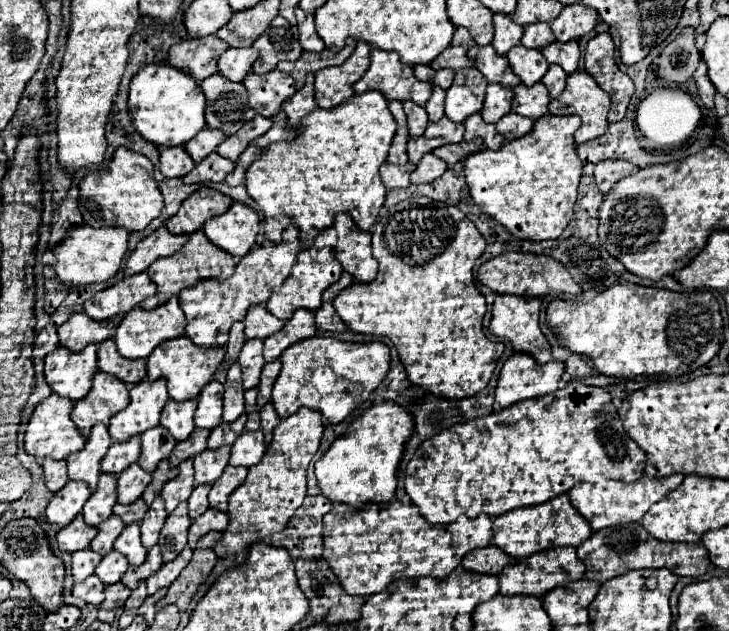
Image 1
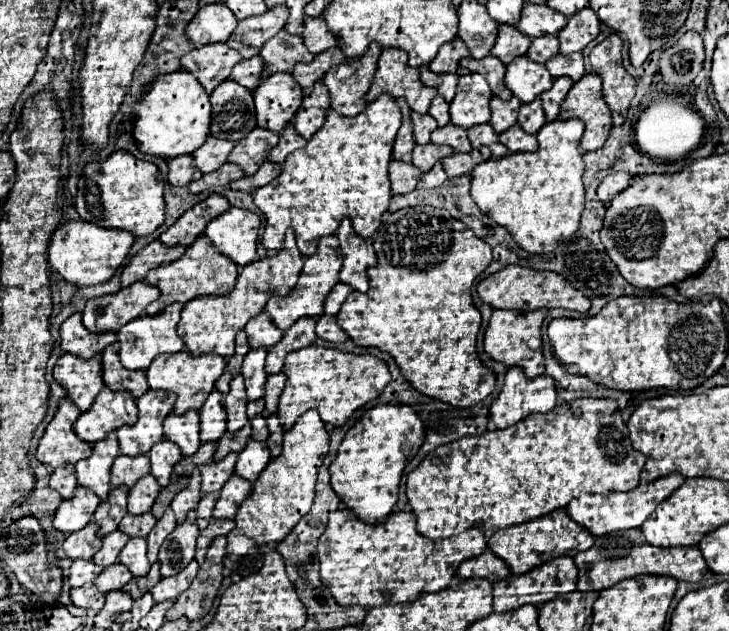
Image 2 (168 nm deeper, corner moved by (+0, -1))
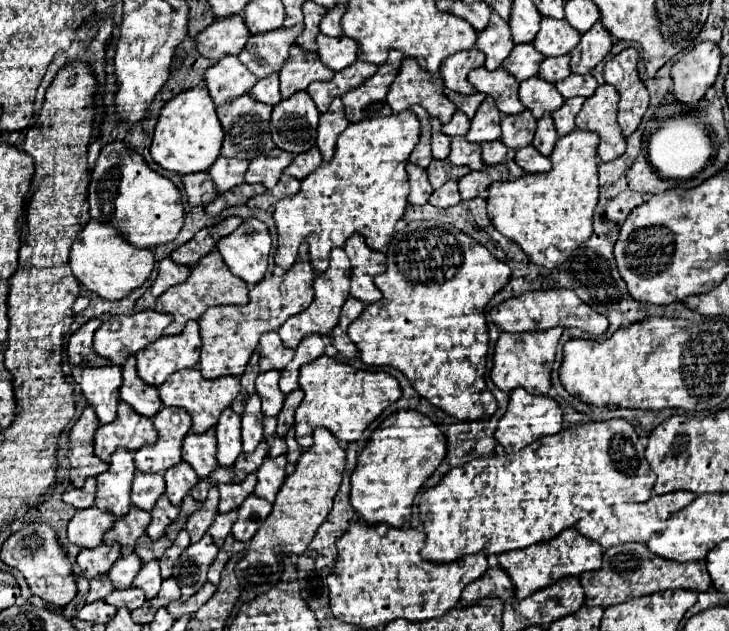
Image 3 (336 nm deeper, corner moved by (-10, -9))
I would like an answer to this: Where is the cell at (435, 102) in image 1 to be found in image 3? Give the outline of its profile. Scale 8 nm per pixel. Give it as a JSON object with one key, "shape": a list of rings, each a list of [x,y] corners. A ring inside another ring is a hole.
{"shape":[[[456,109],[454,117],[450,119],[450,123],[446,123],[442,127],[442,131],[448,135],[448,137],[456,137],[456,135],[466,135],[466,131],[470,129],[470,119],[460,111]]]}

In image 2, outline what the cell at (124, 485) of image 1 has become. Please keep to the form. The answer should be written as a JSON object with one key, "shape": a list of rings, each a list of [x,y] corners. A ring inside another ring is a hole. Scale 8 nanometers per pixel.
{"shape":[[[152,475],[142,477],[142,483],[138,483],[138,485],[134,485],[130,489],[128,513],[130,515],[144,515],[144,513],[148,513],[152,509],[152,505],[156,503],[160,489],[162,487],[158,485],[158,481]]]}

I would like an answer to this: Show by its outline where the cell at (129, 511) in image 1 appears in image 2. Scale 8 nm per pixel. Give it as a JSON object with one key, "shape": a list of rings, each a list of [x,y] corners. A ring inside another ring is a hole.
{"shape":[[[146,513],[146,515],[126,515],[120,523],[120,531],[126,533],[128,537],[148,537],[150,529],[156,525],[156,517],[152,513]]]}

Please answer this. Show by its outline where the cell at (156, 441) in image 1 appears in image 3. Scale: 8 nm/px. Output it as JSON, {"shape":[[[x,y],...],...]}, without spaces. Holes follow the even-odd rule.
{"shape":[[[184,461],[176,467],[170,467],[164,473],[164,479],[166,479],[166,497],[174,505],[180,505],[184,495],[190,493],[190,489],[198,483],[198,477],[194,475],[192,467],[188,467],[188,463],[184,463]]]}

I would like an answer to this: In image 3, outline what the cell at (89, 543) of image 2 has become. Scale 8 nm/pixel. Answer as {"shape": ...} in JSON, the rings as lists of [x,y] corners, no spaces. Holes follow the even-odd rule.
{"shape":[[[102,543],[100,547],[94,549],[82,549],[78,555],[78,567],[80,567],[80,575],[84,575],[86,579],[94,579],[102,573],[108,573],[112,563],[120,557],[120,545],[106,545]]]}

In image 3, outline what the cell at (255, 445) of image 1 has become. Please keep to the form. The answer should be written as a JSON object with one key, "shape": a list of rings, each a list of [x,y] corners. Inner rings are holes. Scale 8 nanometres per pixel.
{"shape":[[[278,455],[278,457],[266,457],[264,463],[260,465],[260,469],[256,471],[258,483],[256,483],[256,495],[266,499],[266,501],[274,501],[284,477],[286,477],[286,455]]]}

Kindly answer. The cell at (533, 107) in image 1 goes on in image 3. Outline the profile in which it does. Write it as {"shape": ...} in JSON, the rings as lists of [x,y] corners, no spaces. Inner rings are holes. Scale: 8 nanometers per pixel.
{"shape":[[[544,115],[540,121],[538,121],[538,129],[536,129],[536,135],[534,135],[534,141],[532,145],[542,153],[542,155],[550,155],[552,149],[554,149],[554,143],[558,139],[558,133],[554,129],[554,121],[550,115]]]}

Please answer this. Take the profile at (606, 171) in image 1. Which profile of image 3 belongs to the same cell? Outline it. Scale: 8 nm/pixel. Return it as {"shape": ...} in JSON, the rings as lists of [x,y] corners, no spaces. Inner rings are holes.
{"shape":[[[622,191],[618,193],[614,199],[608,201],[608,207],[606,207],[606,217],[618,225],[624,223],[624,219],[628,217],[628,213],[640,205],[644,201],[642,193],[638,191]]]}

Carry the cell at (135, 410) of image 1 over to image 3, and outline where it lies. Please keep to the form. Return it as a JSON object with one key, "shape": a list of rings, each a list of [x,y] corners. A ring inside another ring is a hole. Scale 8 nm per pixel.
{"shape":[[[162,407],[152,417],[152,423],[158,431],[158,439],[152,445],[144,445],[140,451],[134,451],[134,463],[142,473],[164,473],[168,467],[180,463],[182,439],[192,423],[182,407]]]}

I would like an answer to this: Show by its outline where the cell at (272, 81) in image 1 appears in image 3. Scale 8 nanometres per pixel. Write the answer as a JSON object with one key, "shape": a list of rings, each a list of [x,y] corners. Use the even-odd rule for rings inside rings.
{"shape":[[[306,91],[280,101],[272,109],[272,139],[276,147],[298,155],[316,145],[320,113]]]}

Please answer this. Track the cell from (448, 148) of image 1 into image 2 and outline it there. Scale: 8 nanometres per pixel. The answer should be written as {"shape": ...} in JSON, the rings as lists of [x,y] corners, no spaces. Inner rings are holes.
{"shape":[[[472,149],[470,153],[454,153],[454,155],[446,157],[442,161],[442,165],[444,165],[446,175],[452,179],[452,177],[462,177],[462,175],[472,173],[472,169],[478,163],[484,163],[486,159],[490,159],[488,149]]]}

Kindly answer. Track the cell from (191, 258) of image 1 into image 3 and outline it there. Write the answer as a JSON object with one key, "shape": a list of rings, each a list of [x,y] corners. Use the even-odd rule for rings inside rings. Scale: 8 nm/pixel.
{"shape":[[[214,249],[204,259],[200,259],[200,263],[196,263],[192,267],[188,281],[180,283],[176,287],[170,287],[164,295],[160,295],[160,299],[156,299],[156,311],[174,315],[174,321],[164,329],[164,335],[176,335],[184,329],[188,319],[198,321],[208,307],[214,307],[214,305],[246,305],[246,303],[248,303],[248,285],[228,269],[228,265],[224,263],[218,249]]]}

